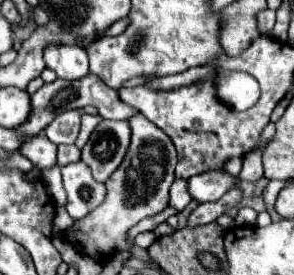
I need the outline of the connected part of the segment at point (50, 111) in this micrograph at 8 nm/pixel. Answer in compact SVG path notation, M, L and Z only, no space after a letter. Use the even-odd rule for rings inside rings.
M89 73L87 77L79 79L79 81L63 81L63 79L55 79L53 83L45 83L37 93L31 95L31 117L27 119L27 123L23 123L21 127L17 127L19 133L23 135L37 135L41 133L57 115L57 111L65 113L69 109L83 109L87 105L93 105L99 109L99 115L103 119L129 119L133 117L137 111L133 107L129 107L127 103L119 101L119 95L115 89L107 87L103 81L99 81L99 77L95 77L93 73Z

